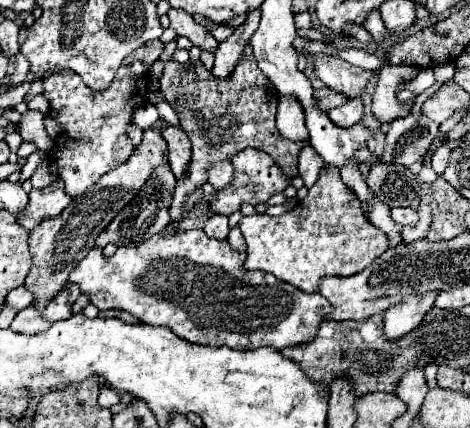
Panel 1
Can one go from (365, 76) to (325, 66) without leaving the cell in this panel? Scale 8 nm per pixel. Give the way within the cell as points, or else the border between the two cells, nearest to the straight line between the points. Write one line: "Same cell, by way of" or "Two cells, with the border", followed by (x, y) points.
Same cell, by way of (360, 79)

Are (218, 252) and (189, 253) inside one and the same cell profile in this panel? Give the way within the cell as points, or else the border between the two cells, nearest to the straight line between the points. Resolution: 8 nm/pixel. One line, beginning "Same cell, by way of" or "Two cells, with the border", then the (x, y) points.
Same cell, by way of (204, 259)

